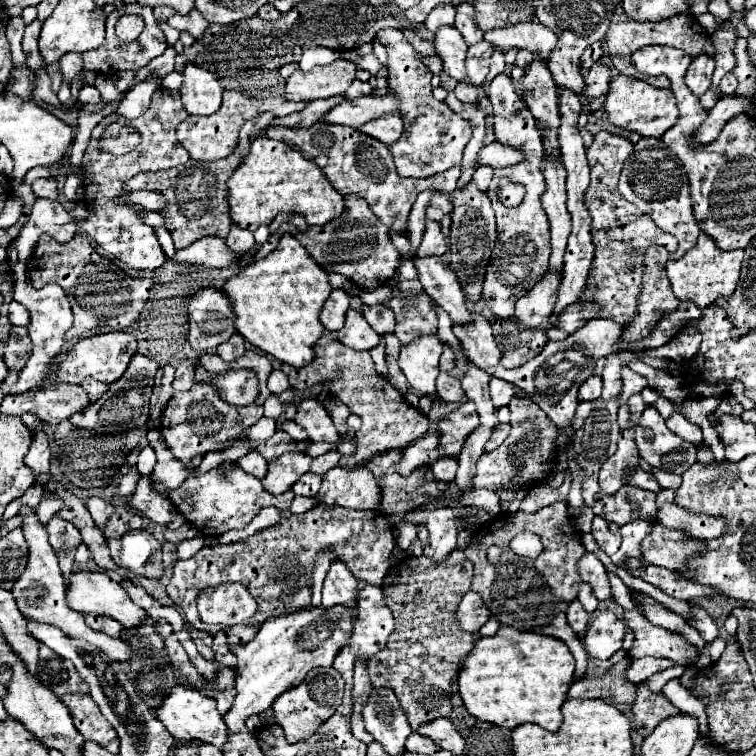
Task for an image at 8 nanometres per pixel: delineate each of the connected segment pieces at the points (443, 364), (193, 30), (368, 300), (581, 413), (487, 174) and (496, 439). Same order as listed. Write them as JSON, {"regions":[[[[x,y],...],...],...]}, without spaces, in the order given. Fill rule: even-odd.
{"regions":[[[[443,344],[443,354],[440,358],[440,370],[449,372],[455,365],[454,351],[446,344]]],[[[192,9],[188,15],[178,15],[178,13],[172,15],[168,19],[168,25],[174,27],[174,29],[178,29],[178,31],[188,31],[194,39],[200,39],[202,33],[208,27],[208,21],[196,9]]],[[[388,283],[378,287],[378,289],[360,293],[360,299],[364,305],[382,305],[388,301],[388,297],[392,297],[392,285],[388,285]]],[[[588,401],[588,403],[580,403],[580,407],[576,409],[576,419],[572,421],[572,429],[580,429],[584,425],[584,421],[588,419],[590,411],[596,407],[596,401]]],[[[478,167],[472,181],[476,183],[476,187],[480,187],[482,191],[486,191],[490,187],[490,181],[492,181],[492,173],[494,173],[494,167]]],[[[502,423],[502,425],[494,427],[492,437],[490,437],[490,439],[488,439],[488,443],[486,443],[486,451],[496,449],[496,447],[498,447],[506,437],[508,437],[508,431],[510,431],[510,425],[508,425],[508,423]]]]}

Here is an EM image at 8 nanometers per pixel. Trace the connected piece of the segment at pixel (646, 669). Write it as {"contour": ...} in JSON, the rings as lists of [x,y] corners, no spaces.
{"contour":[[[640,657],[640,659],[632,659],[626,677],[632,683],[642,683],[644,679],[648,679],[652,673],[656,671],[664,671],[668,667],[672,667],[674,663],[670,659],[656,659],[656,657]]]}

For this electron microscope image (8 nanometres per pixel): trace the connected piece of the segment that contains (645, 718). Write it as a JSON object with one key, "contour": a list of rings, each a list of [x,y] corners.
{"contour":[[[644,683],[638,685],[638,695],[632,705],[634,711],[634,721],[636,721],[636,731],[646,737],[652,733],[652,729],[668,715],[680,713],[662,693],[652,693]]]}

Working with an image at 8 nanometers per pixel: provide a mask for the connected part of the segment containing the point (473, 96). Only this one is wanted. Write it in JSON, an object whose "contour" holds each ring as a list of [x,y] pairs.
{"contour":[[[466,81],[458,83],[456,89],[454,89],[454,93],[456,93],[456,97],[458,97],[460,101],[464,101],[464,103],[476,103],[476,101],[478,101],[478,89],[476,89],[474,85],[466,83]]]}

